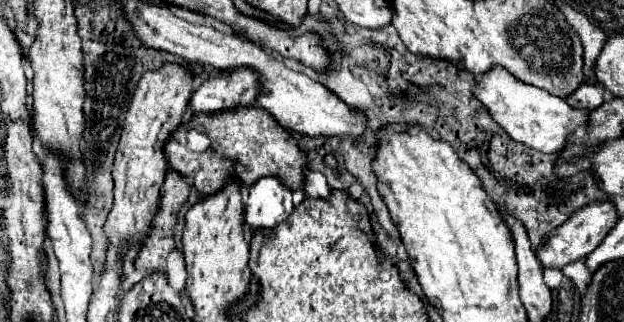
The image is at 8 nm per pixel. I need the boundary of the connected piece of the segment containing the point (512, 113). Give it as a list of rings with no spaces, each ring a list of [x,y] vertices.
[[[501,67],[491,69],[481,77],[481,81],[473,89],[475,97],[489,109],[491,117],[511,135],[511,139],[537,149],[541,153],[559,153],[567,145],[569,137],[577,127],[585,127],[589,121],[589,111],[575,111],[565,103],[565,99],[555,97],[539,87],[527,85],[507,73]]]

